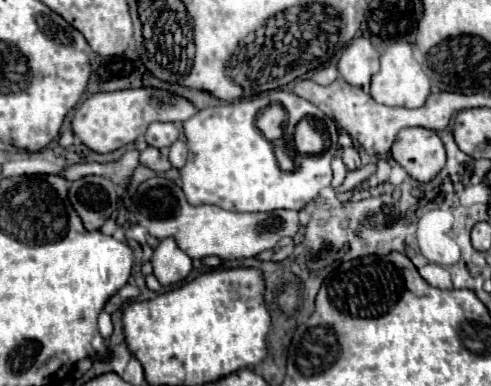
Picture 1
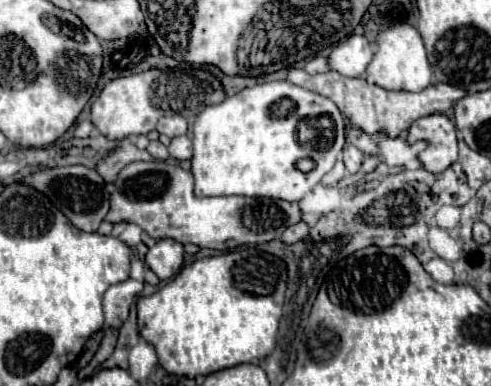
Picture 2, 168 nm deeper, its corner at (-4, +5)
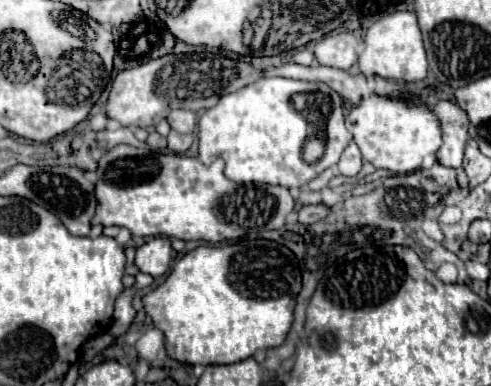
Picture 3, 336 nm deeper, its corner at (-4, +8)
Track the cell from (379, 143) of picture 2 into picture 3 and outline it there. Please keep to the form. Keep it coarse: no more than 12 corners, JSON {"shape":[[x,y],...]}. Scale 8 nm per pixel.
{"shape":[[370,96],[346,116],[364,160],[414,172],[440,144],[426,106]]}

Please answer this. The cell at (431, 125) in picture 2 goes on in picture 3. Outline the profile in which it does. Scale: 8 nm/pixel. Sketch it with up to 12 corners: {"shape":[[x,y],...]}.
{"shape":[[440,100],[442,146],[436,160],[442,166],[462,166],[468,140],[468,116],[458,104]]}

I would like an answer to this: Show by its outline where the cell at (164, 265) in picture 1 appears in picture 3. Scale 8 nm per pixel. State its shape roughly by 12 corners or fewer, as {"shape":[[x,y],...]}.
{"shape":[[152,238],[136,250],[136,266],[154,278],[172,262],[170,238]]}

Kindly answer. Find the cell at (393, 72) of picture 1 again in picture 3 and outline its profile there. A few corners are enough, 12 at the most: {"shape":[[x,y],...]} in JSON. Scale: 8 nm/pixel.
{"shape":[[394,12],[366,32],[364,76],[424,80],[416,14]]}

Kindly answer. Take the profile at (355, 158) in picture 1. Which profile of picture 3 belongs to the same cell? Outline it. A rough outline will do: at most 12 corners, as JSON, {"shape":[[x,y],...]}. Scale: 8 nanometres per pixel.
{"shape":[[354,142],[340,156],[338,172],[356,176],[362,168],[362,156]]}

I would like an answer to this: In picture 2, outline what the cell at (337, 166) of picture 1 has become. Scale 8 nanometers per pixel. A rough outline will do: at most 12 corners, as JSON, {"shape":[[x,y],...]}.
{"shape":[[342,161],[322,177],[322,185],[336,185],[344,175],[346,167]]}

